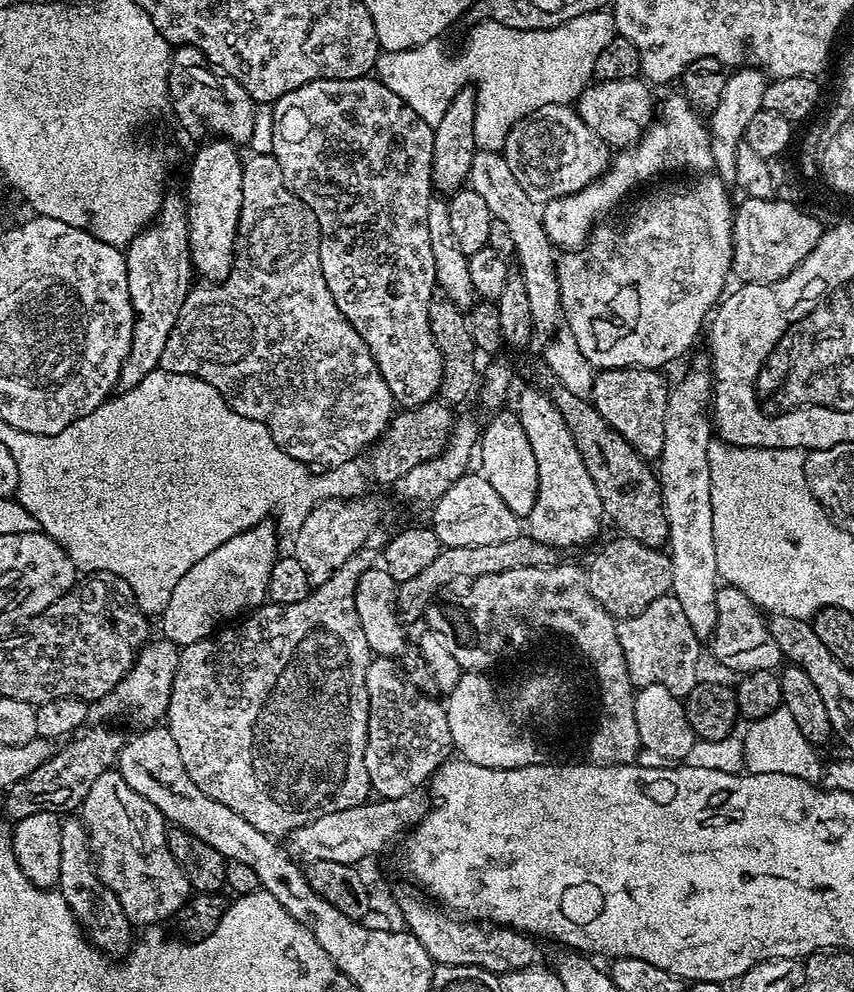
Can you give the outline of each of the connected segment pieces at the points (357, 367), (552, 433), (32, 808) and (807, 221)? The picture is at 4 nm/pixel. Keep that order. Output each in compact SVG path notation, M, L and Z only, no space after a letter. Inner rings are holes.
M252 154L249 157L249 160L247 157L243 161L242 210L236 231L236 257L232 263L232 269L227 278L219 281L215 286L204 286L208 288L196 286L189 291L182 310L178 314L178 322L174 322L174 330L170 330L170 338L166 338L166 350L162 350L159 371L197 376L199 380L210 382L210 386L224 393L237 412L241 412L243 416L249 416L251 420L265 424L274 442L278 442L278 446L286 450L290 458L294 458L300 464L309 466L321 464L321 469L335 470L344 464L353 463L357 459L356 455L375 444L376 439L388 427L388 421L394 415L394 401L390 394L390 386L386 386L366 342L362 342L358 330L354 330L354 326L350 326L342 310L338 310L338 302L334 302L334 294L330 292L330 286L326 286L326 278L322 274L322 262L320 261L320 227L315 214L308 209L306 202L299 200L290 191L287 182L282 178L282 170L275 156Z
M529 386L520 396L518 415L538 462L538 490L534 510L526 518L527 535L557 550L590 543L600 532L600 520L605 519L604 507L598 490L594 490L594 478L590 478L590 470L586 470L586 462L582 462L582 454L574 446L566 422L562 422L562 414L558 414L546 393Z
M89 727L83 735L76 738L81 740L73 739L68 742L73 744L65 743L63 745L65 748L61 752L59 749L45 764L38 766L34 774L26 774L26 778L22 778L13 788L3 793L4 812L9 816L7 817L9 821L15 822L27 818L30 814L37 814L39 811L68 814L79 809L86 794L90 794L90 786L94 786L94 781L115 765L116 757L119 756L120 748L125 741L123 735L115 736L114 733L107 732L104 729L107 727L96 727L100 728Z
M749 196L741 199L735 205L734 215L732 218L732 271L731 275L740 279L741 285L746 284L773 284L776 280L786 278L802 261L810 250L820 241L822 225L815 220L811 211L805 211L803 207L798 206L798 216L796 222L790 222L790 205L793 201L788 198L773 198L763 200Z

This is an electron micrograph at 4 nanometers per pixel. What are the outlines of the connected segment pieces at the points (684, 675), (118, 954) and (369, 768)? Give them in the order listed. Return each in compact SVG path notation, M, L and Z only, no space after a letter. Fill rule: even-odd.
M671 594L658 598L642 610L642 614L634 614L634 618L626 618L616 625L618 646L622 648L626 662L626 670L630 682L637 688L646 686L666 686L670 694L686 698L697 691L696 679L700 676L700 644L701 639L690 630L690 622L682 610L682 602Z
M68 816L62 820L61 861L57 889L66 899L71 912L80 925L83 935L89 942L109 958L123 958L128 955L133 943L134 925L122 910L121 903L112 890L105 886L96 873L94 857L88 842L88 832L82 820L76 816Z
M377 655L366 674L366 694L368 695L368 737L366 738L366 774L371 791L385 800L396 800L413 791L416 784L416 768L428 767L435 770L453 755L450 738L450 722L446 722L444 704L437 697L427 696L416 689L395 659Z

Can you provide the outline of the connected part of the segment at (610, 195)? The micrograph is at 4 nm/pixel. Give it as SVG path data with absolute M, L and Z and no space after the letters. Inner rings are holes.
M682 94L668 96L664 105L659 105L655 120L643 129L634 146L625 147L611 157L608 168L598 179L590 182L573 196L558 196L549 199L542 208L544 229L548 240L557 249L575 250L587 240L593 225L601 219L603 212L608 212L627 192L639 186L640 180L651 176L660 176L663 172L680 172L689 168L692 172L709 171L712 168L710 154L710 133L702 116L688 105Z

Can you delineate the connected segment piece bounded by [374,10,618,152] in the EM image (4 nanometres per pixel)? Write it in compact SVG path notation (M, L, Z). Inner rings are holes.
M611 11L587 12L578 14L578 18L570 18L570 22L562 22L553 28L535 28L534 30L518 30L508 27L507 23L491 18L485 19L468 36L468 45L457 56L444 56L443 43L431 40L416 48L407 48L397 52L381 51L376 58L375 75L422 122L426 122L434 130L438 122L442 122L442 114L456 94L473 84L476 90L476 114L472 123L477 149L485 152L500 152L503 149L510 130L519 120L527 120L531 112L537 112L542 106L551 104L571 105L580 99L581 92L588 87L596 71L598 54L610 46L618 33Z

